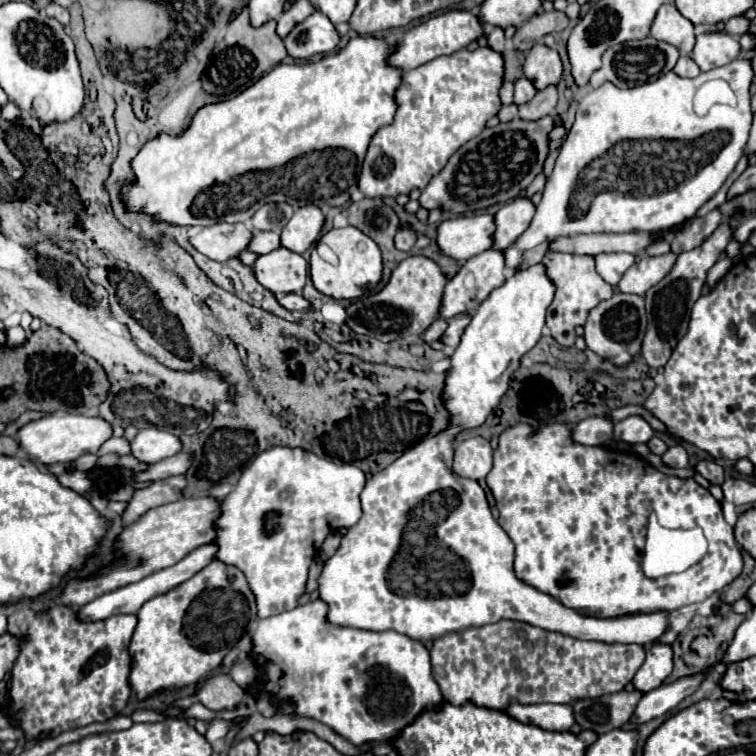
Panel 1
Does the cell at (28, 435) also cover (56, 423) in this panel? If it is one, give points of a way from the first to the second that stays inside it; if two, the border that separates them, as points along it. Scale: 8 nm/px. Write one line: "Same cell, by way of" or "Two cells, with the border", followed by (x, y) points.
Same cell, by way of (42, 427)

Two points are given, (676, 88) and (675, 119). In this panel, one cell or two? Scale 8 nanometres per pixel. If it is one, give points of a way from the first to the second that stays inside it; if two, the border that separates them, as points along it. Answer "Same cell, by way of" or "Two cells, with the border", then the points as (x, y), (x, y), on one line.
Same cell, by way of (671, 104)

